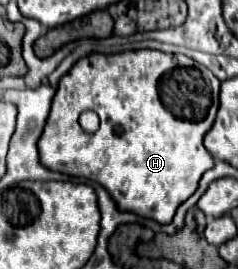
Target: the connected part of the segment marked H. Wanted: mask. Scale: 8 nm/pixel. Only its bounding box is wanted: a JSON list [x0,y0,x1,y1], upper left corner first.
[37,50,221,224]

